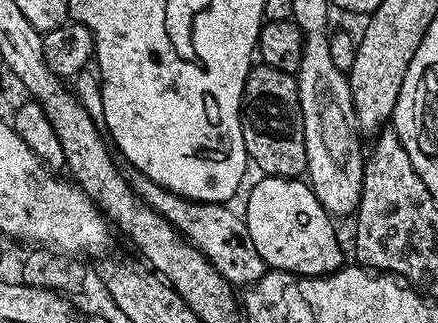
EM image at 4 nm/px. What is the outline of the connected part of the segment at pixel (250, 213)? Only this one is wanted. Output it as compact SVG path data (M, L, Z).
M261 177L258 180L245 199L245 231L254 253L266 263L264 266L274 271L290 271L293 275L330 275L332 271L340 271L346 259L333 228L334 216L323 209L308 182L300 178Z

